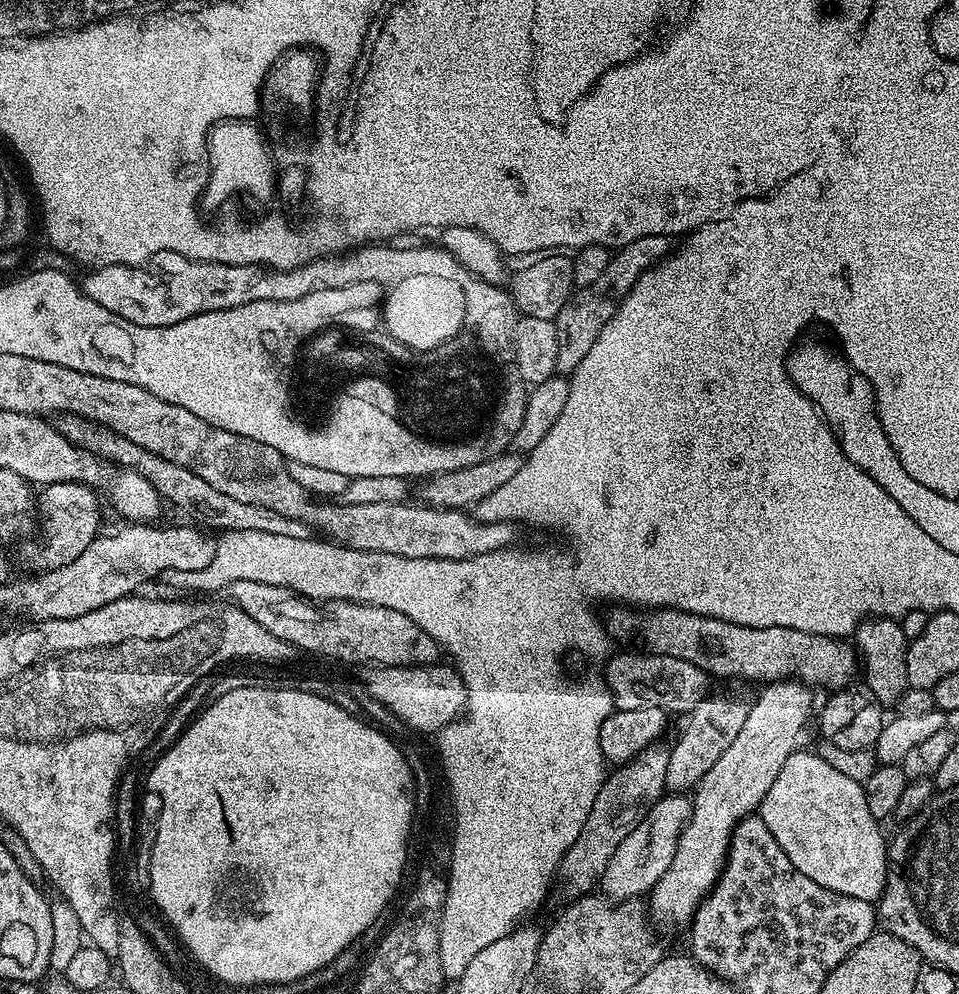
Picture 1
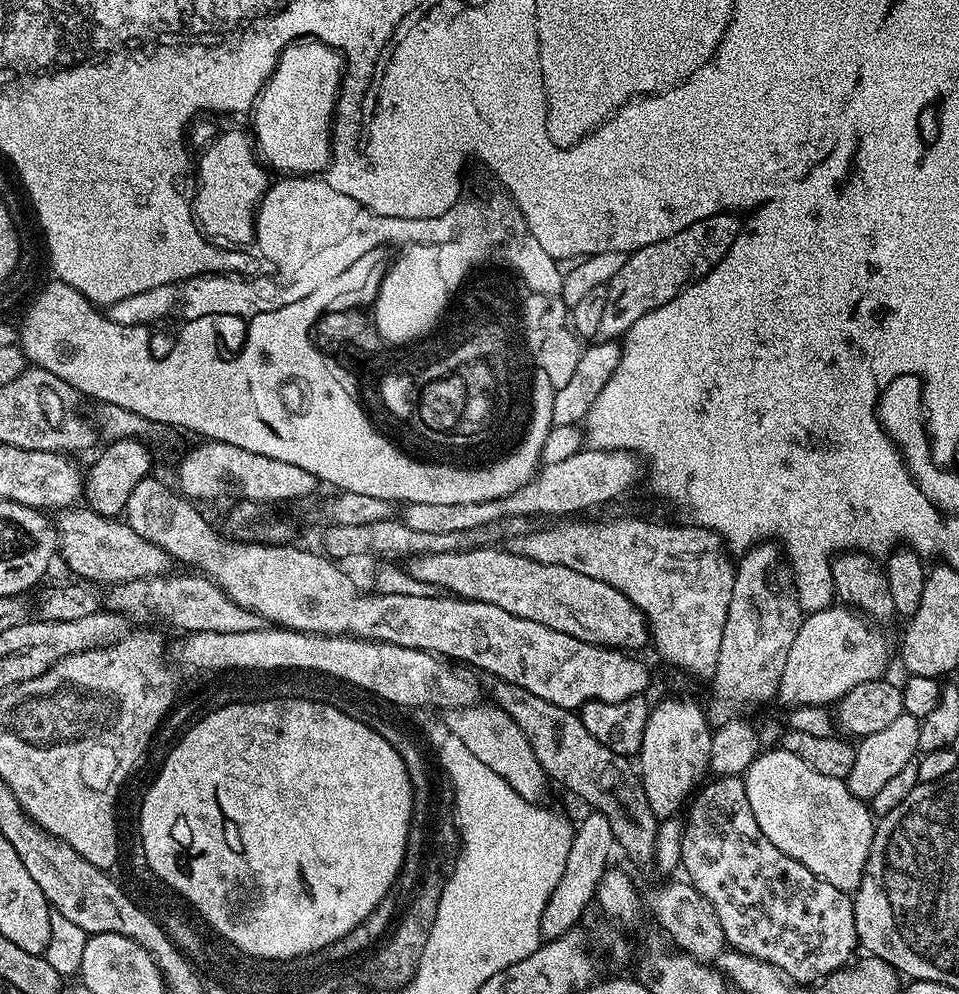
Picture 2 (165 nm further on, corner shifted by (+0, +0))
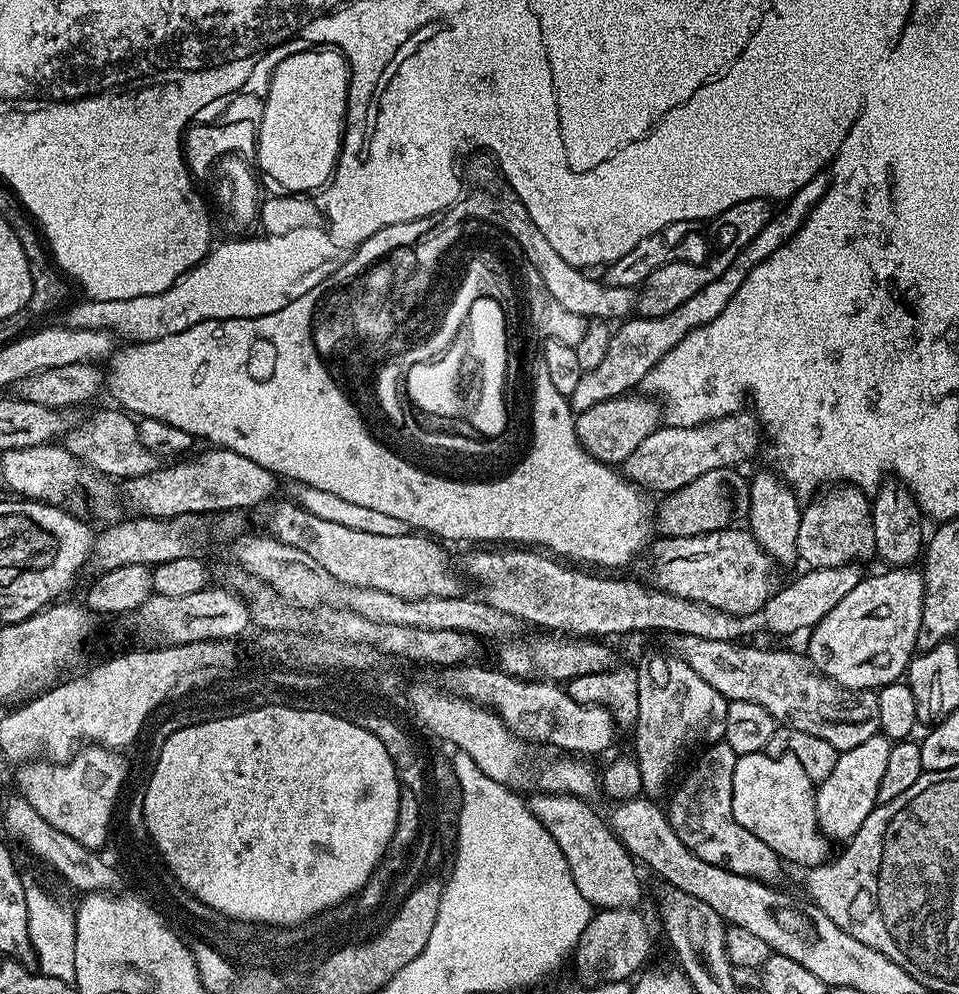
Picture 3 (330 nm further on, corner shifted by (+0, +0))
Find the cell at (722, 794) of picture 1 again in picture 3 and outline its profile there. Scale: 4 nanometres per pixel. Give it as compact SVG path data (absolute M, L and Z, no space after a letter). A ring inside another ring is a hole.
M912 566L884 571L888 572L861 578L858 586L807 633L806 656L812 667L843 688L879 690L897 683L917 651L924 577Z

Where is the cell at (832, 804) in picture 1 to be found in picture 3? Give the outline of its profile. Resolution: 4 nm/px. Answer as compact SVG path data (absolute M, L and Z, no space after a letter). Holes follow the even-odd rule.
M767 751L746 754L736 757L734 778L732 779L732 813L738 826L744 826L750 834L762 838L770 850L780 855L781 861L793 860L796 864L805 864L805 869L811 870L818 864L823 864L829 859L829 841L819 824L816 823L816 788L814 781L802 770L798 758L789 756L773 756Z

